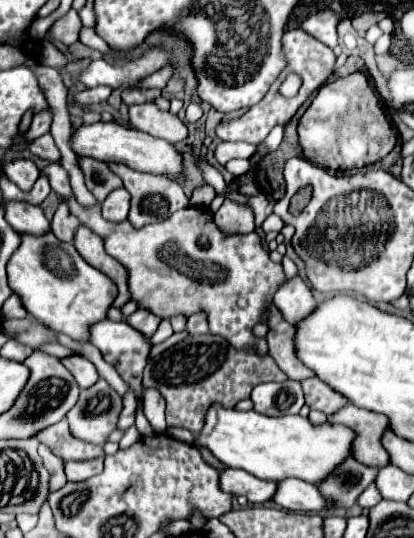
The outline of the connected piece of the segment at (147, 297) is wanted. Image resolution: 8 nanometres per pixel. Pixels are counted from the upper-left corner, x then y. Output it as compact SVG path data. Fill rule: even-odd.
M50 163L42 173L50 177L52 189L70 201L72 215L100 235L106 253L126 267L130 299L138 303L138 309L148 309L160 319L172 319L174 315L190 317L202 311L208 317L212 335L224 337L236 349L254 345L262 355L268 353L266 339L254 337L252 327L262 323L278 283L286 277L282 265L268 257L258 233L226 235L214 223L214 213L206 207L186 207L164 221L140 229L128 221L116 225L102 219L98 203L84 207L74 199L70 175L60 163Z

